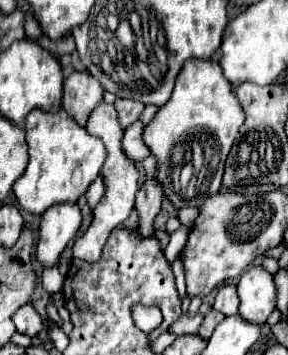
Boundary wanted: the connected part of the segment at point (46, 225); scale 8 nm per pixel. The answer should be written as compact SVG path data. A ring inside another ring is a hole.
M55 204L45 210L37 242L37 260L43 266L57 262L69 240L75 238L81 220L83 216L77 204Z

